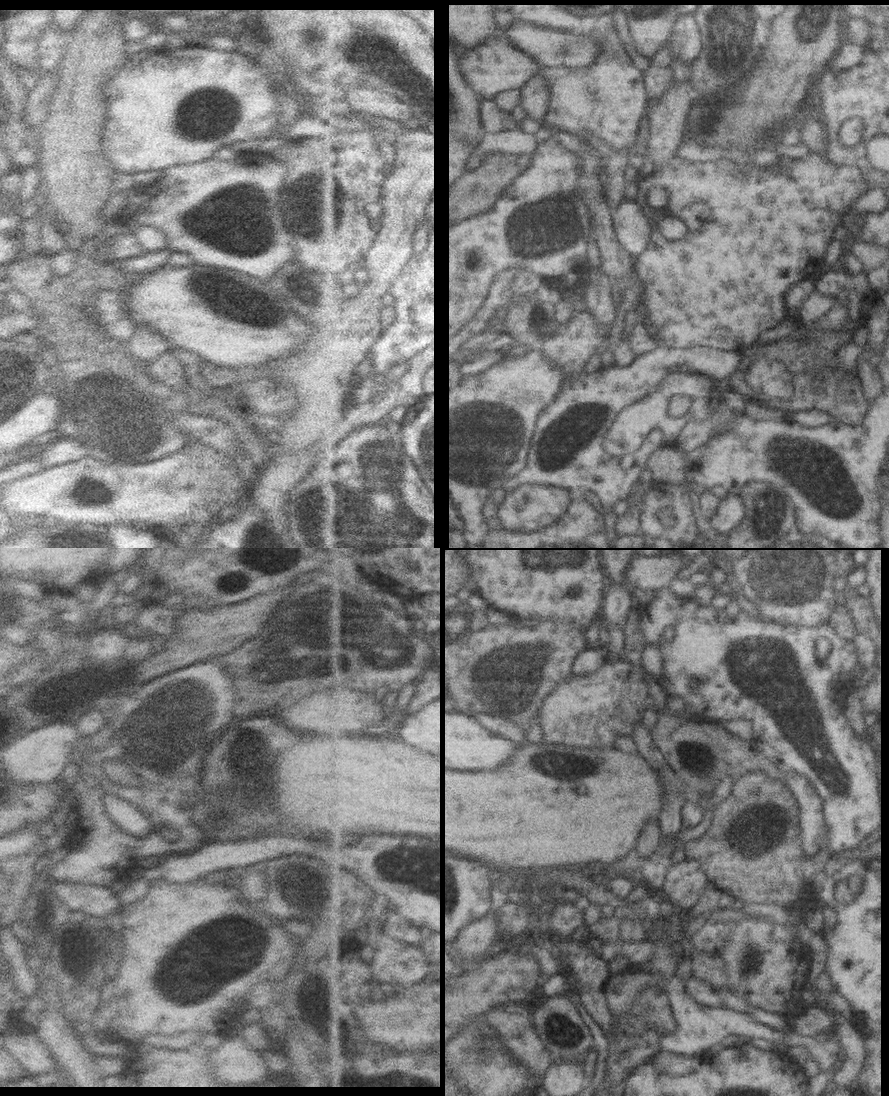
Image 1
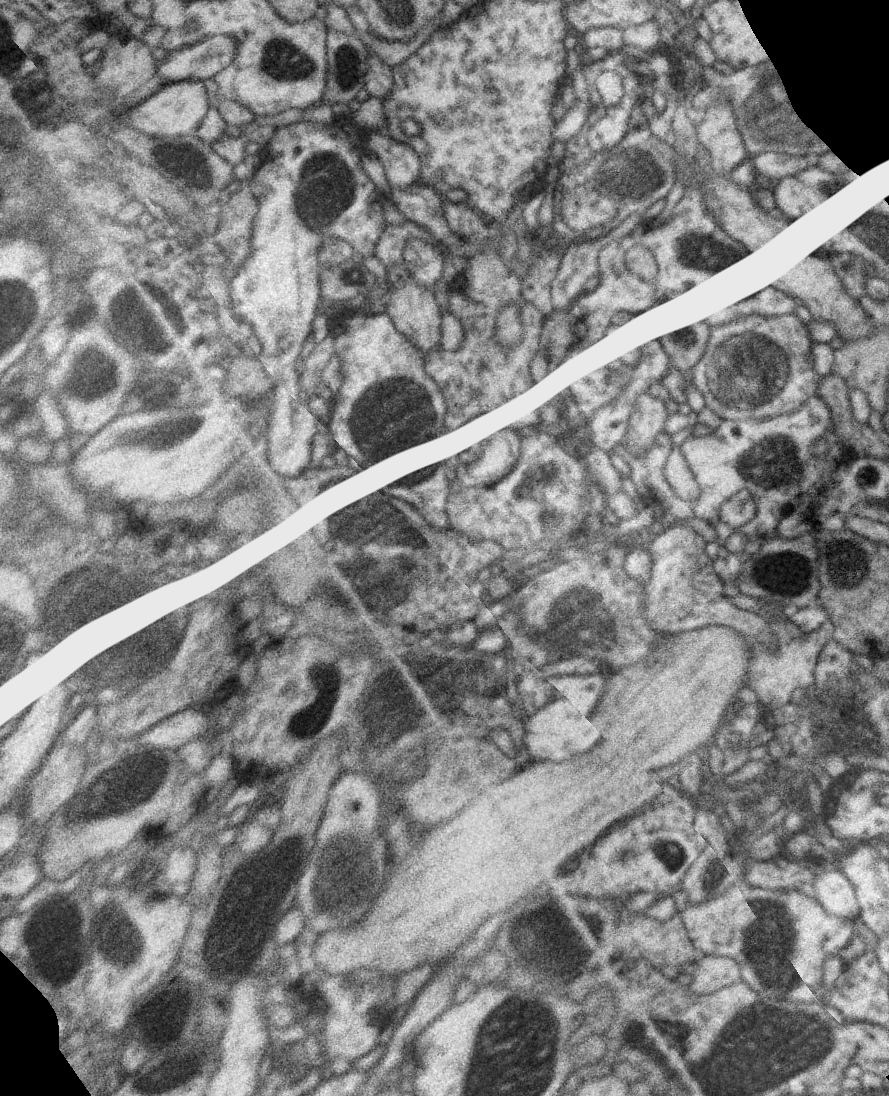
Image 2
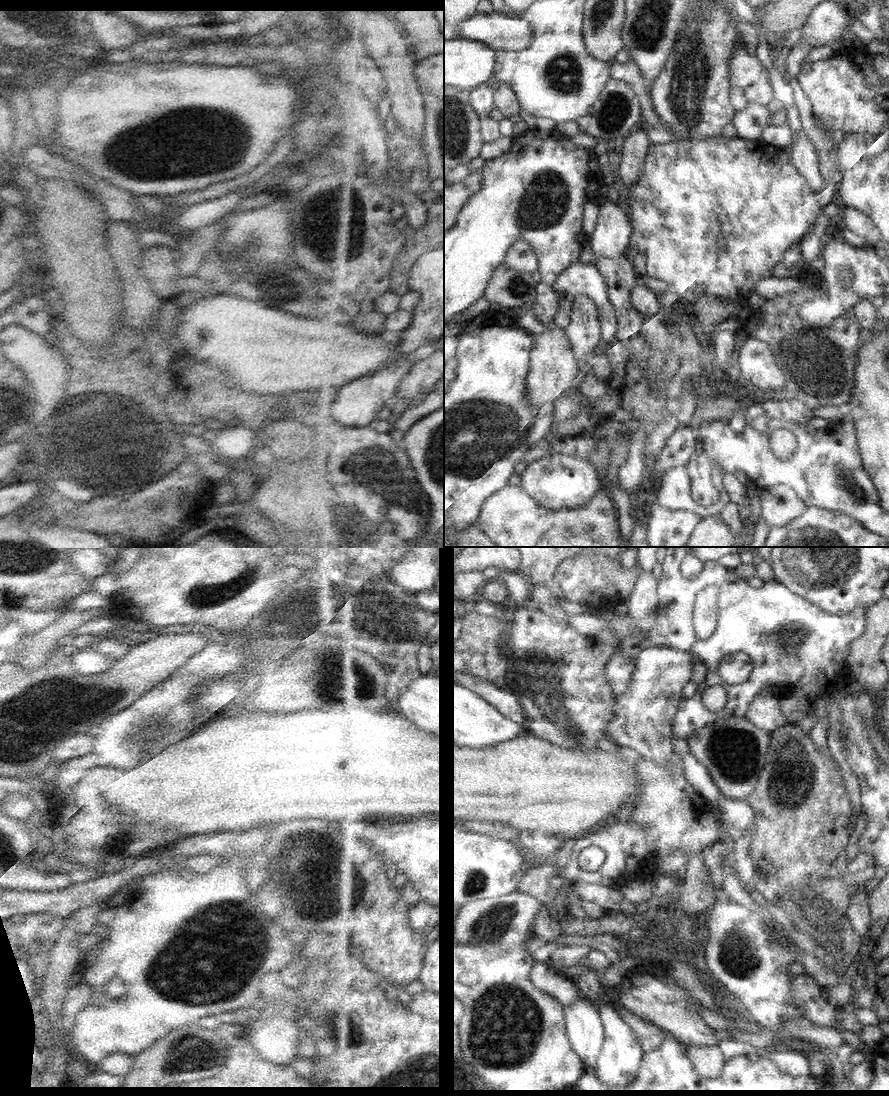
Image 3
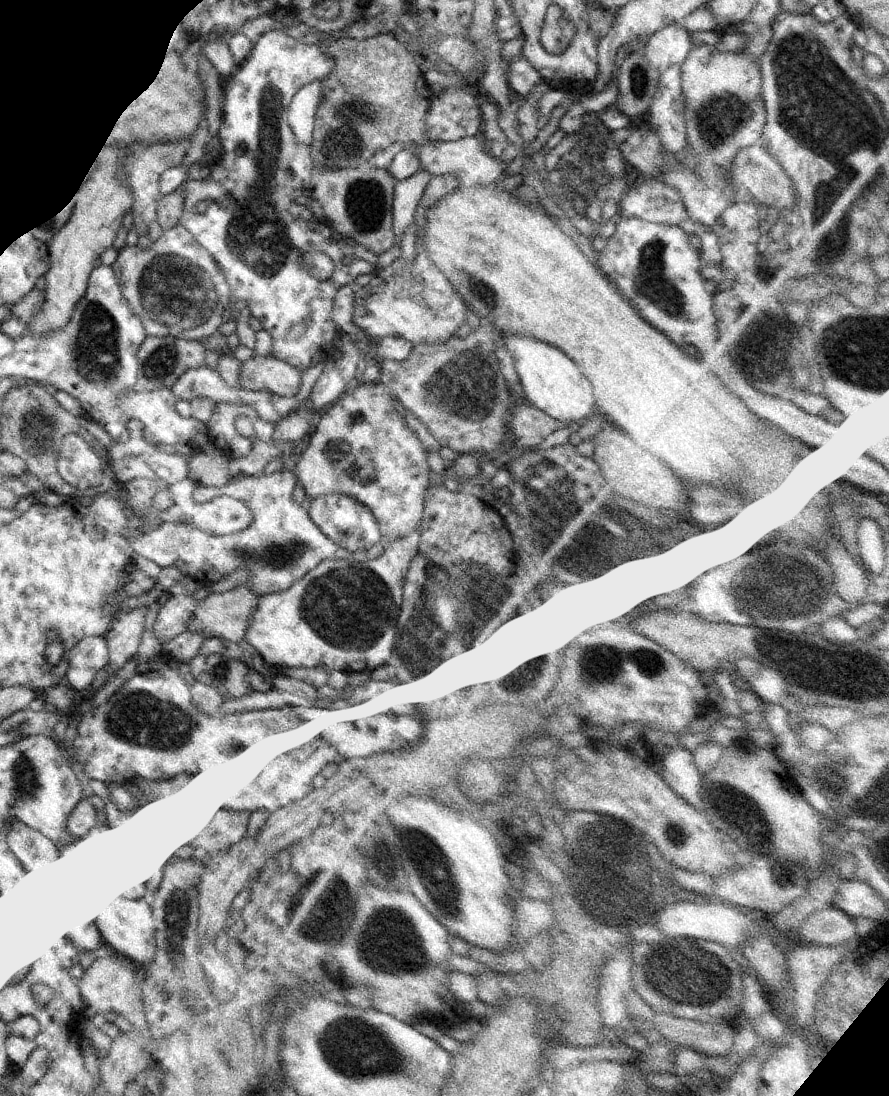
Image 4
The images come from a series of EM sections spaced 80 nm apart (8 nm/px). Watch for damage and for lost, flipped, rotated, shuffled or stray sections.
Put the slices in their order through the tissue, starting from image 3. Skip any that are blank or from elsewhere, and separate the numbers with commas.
3, 2, 4, 1

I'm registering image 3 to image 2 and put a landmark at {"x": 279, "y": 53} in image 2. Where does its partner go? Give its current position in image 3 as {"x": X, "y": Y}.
{"x": 569, "y": 65}

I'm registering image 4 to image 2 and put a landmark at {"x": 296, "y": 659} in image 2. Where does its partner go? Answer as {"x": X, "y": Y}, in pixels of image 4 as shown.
{"x": 595, "y": 692}

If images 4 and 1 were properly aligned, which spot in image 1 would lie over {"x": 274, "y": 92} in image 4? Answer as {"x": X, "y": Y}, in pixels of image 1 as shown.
{"x": 841, "y": 788}

